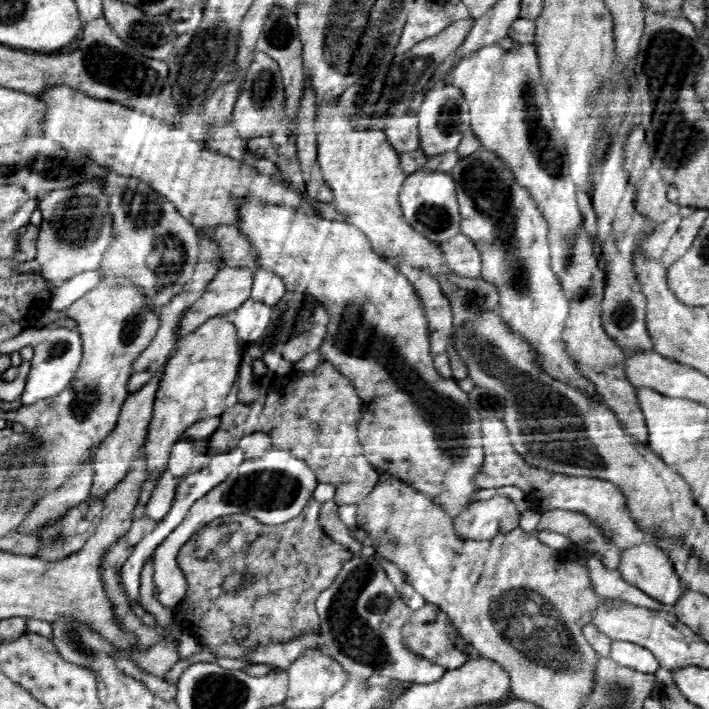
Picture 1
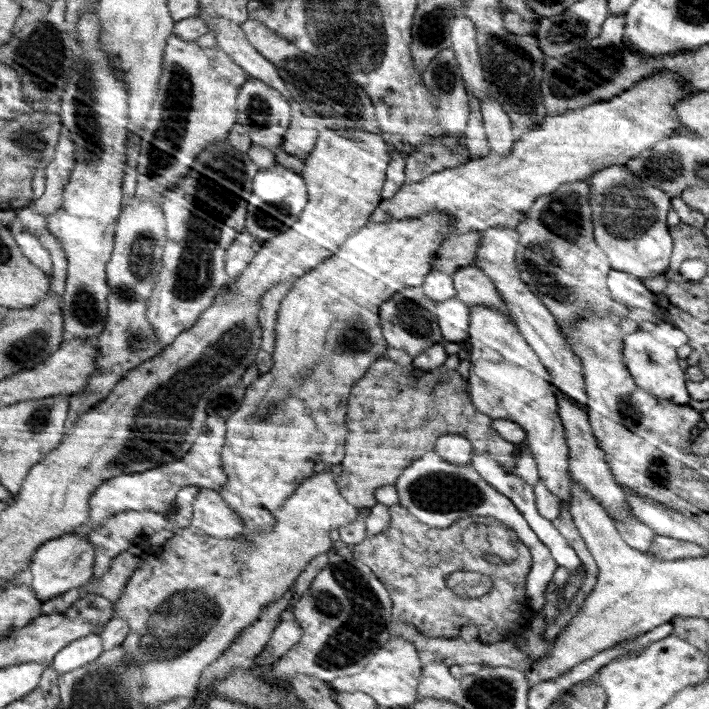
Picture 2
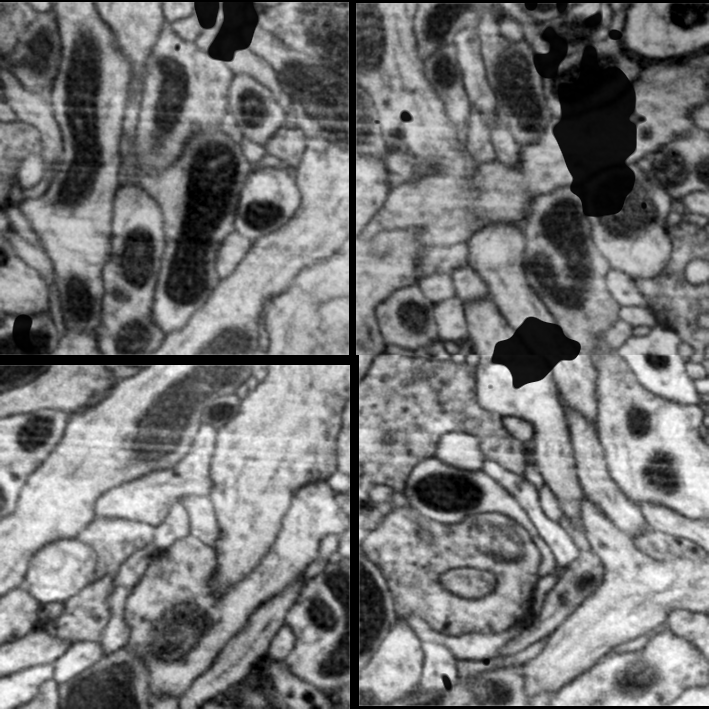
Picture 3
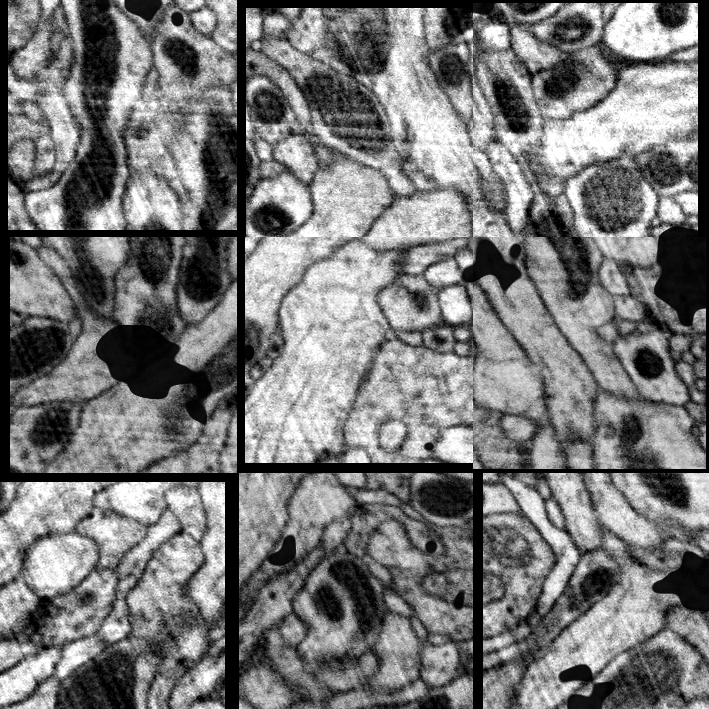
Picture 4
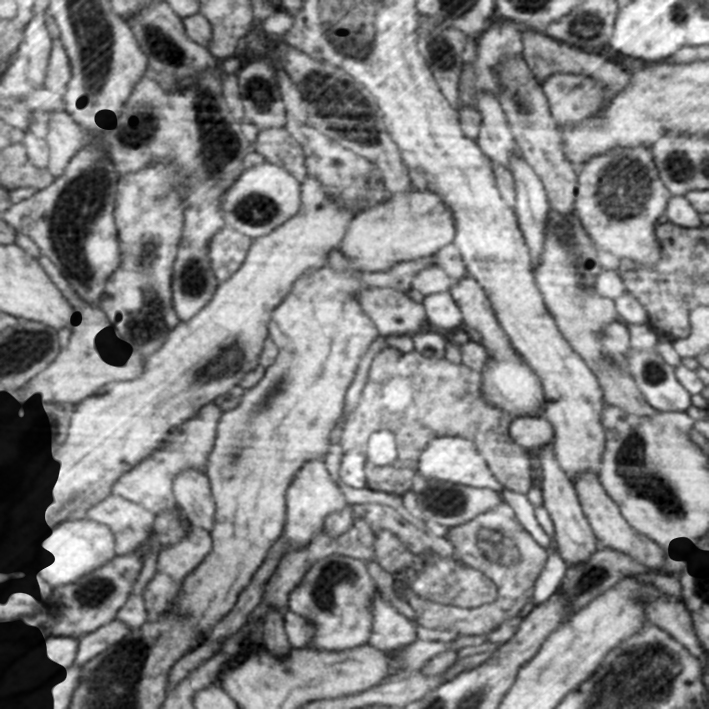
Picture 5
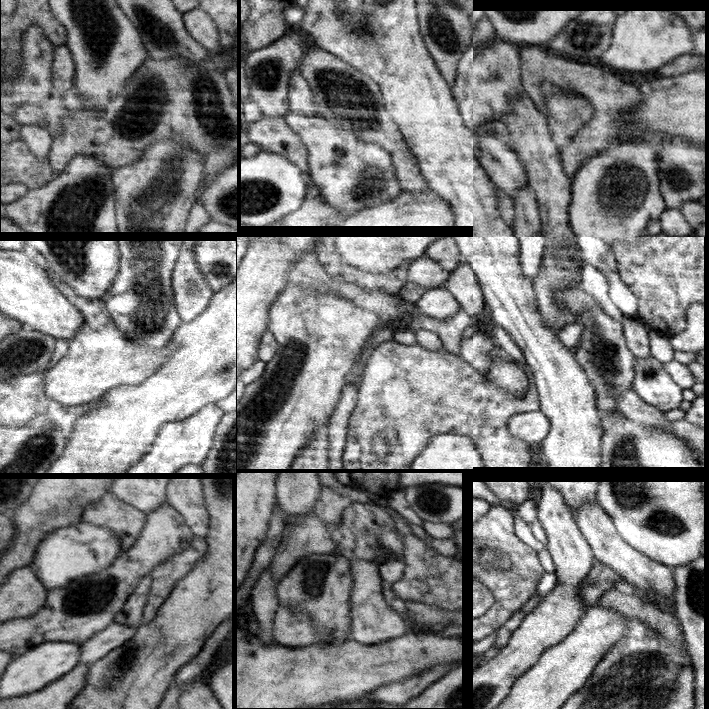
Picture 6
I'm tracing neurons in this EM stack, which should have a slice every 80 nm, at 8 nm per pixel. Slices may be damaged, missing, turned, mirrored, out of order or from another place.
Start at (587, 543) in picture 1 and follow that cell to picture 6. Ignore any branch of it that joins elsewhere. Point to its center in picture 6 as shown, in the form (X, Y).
(127, 523)

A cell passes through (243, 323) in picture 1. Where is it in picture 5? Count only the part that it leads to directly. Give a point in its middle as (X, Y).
(443, 312)

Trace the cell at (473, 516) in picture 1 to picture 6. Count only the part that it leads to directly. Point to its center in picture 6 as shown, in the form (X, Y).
(184, 495)

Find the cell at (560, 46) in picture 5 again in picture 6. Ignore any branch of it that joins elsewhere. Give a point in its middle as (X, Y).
(612, 97)

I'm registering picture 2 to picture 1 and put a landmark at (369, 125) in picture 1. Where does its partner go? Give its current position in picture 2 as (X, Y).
(339, 125)

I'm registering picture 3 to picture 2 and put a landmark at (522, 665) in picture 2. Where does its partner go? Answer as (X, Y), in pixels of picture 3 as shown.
(526, 661)

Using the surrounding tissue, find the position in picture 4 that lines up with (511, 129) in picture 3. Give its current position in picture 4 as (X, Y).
(499, 129)

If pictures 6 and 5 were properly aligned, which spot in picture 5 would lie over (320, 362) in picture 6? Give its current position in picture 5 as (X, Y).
(320, 366)

